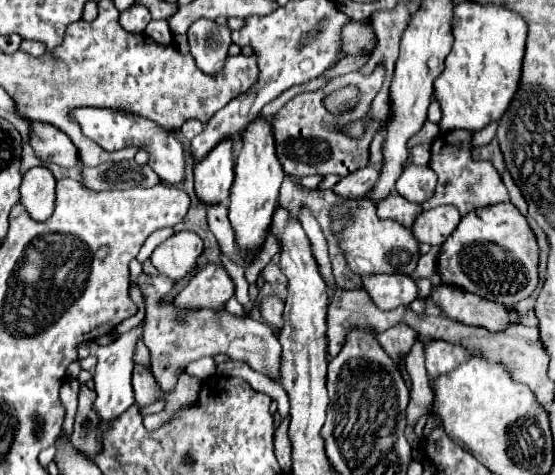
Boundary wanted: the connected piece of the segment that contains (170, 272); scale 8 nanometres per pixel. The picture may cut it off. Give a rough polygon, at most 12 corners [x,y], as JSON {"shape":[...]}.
{"shape":[[193,231],[171,235],[151,263],[171,281],[197,267],[203,239]]}

